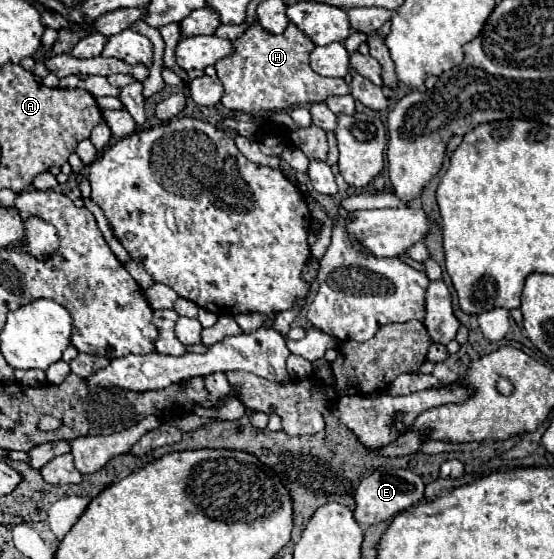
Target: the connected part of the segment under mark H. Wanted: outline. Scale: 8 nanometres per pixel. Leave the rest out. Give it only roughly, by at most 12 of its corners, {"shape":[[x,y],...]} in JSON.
{"shape":[[257,20],[215,64],[221,104],[287,110],[349,94],[311,70],[313,42]]}

